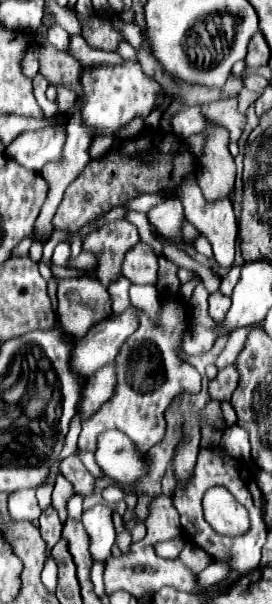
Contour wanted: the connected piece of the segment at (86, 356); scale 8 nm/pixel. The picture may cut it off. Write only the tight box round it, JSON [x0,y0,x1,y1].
[70,309,138,377]

